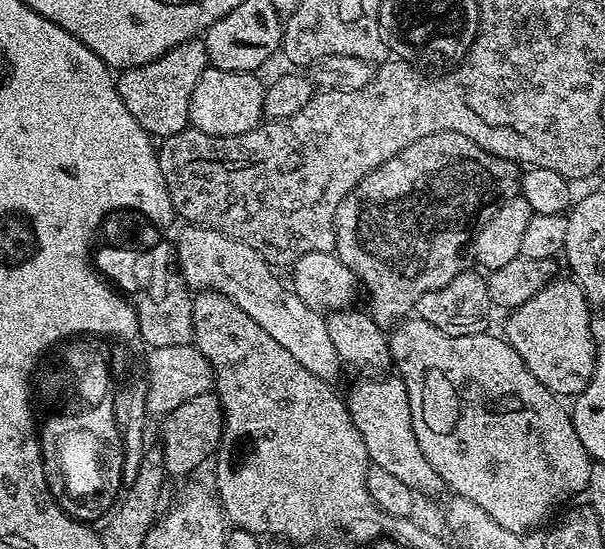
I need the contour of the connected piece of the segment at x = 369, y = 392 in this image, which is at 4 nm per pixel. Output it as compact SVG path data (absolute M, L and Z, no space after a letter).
M381 375L378 381L361 381L347 396L347 404L349 414L355 423L355 427L359 431L359 435L363 435L363 443L367 447L367 455L370 462L374 466L378 465L378 470L387 475L395 475L395 479L399 479L399 483L407 483L407 487L421 493L437 493L440 489L446 488L446 483L439 475L439 471L435 471L435 467L431 467L431 463L427 463L427 455L423 455L423 447L419 447L419 439L415 439L415 427L411 419L411 403L407 395L407 387L405 381L400 375L392 375L393 377L385 377L389 375Z

